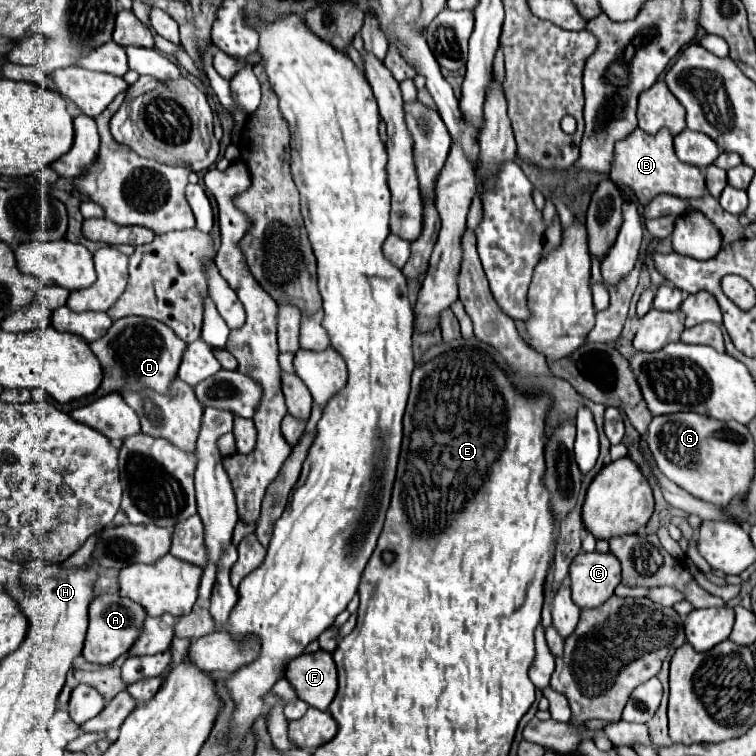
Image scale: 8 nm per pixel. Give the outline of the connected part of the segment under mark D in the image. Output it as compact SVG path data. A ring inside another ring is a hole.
M124 317L114 321L114 325L106 331L102 339L90 343L90 349L100 361L104 371L102 385L94 393L96 397L122 393L122 391L142 391L142 389L152 389L164 395L170 393L172 381L178 375L178 367L186 343L178 339L178 335L174 335L170 327L166 327L156 319Z

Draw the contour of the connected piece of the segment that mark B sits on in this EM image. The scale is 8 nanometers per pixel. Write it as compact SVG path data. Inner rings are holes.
M634 129L626 139L616 143L616 157L610 169L610 179L616 185L628 187L640 205L648 205L656 195L668 193L680 199L698 199L706 191L704 175L698 167L682 163L672 147L672 135L668 129L660 129L656 135L648 135L642 129Z

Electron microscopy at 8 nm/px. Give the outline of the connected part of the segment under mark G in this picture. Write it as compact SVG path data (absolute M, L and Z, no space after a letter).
M698 413L660 415L652 417L646 443L660 471L696 499L726 507L736 495L748 493L754 475L754 441L738 421L718 421Z

